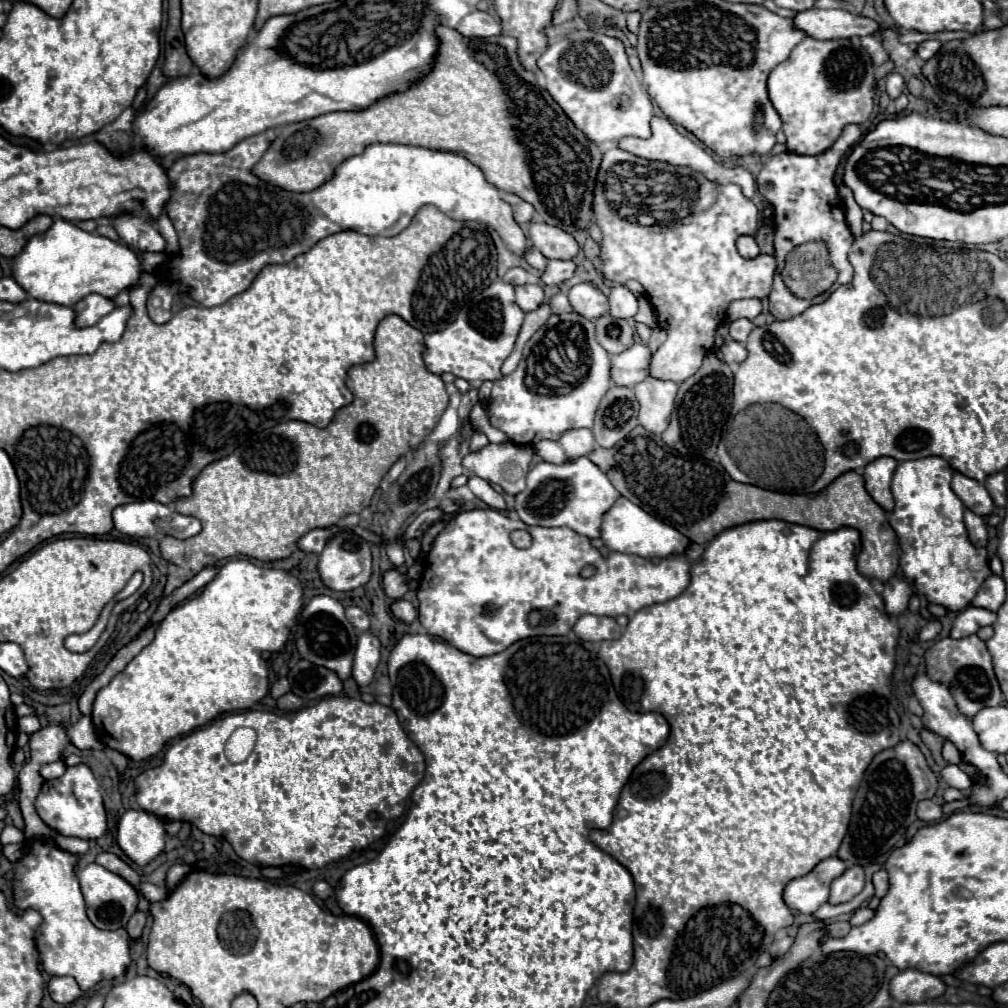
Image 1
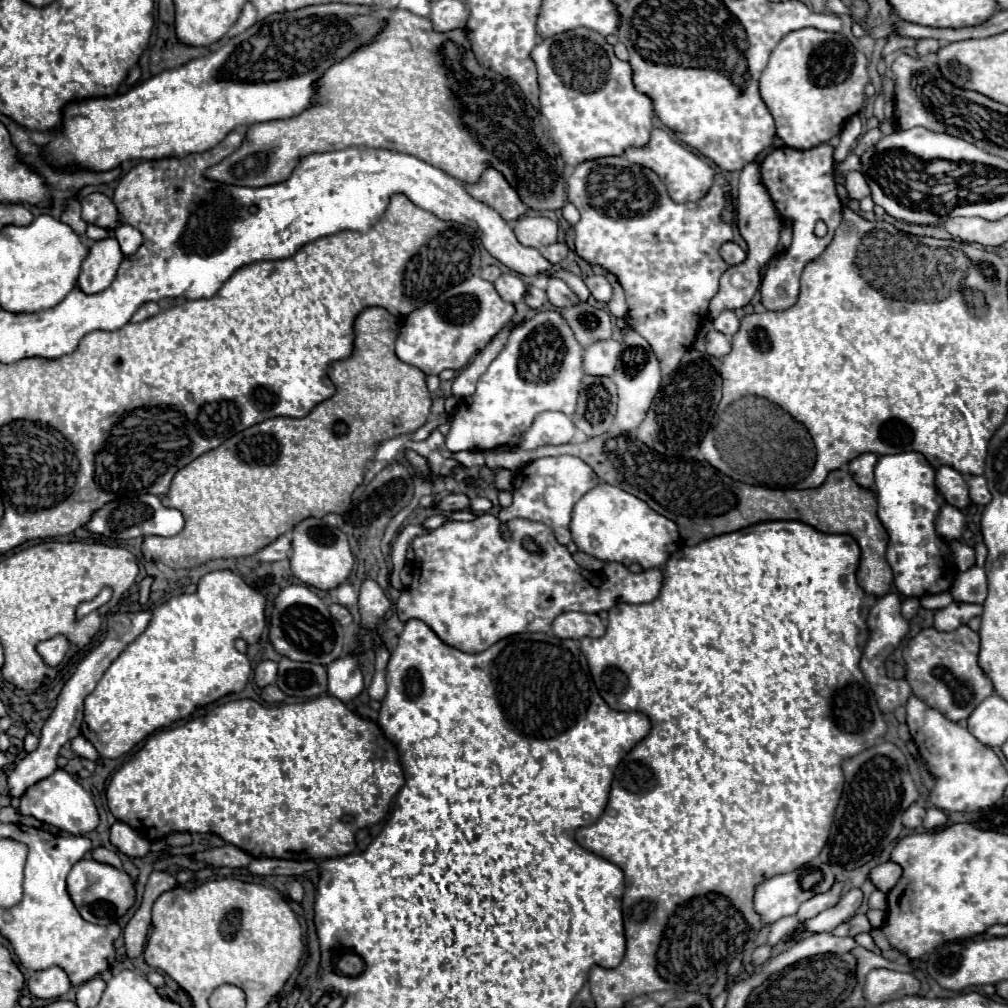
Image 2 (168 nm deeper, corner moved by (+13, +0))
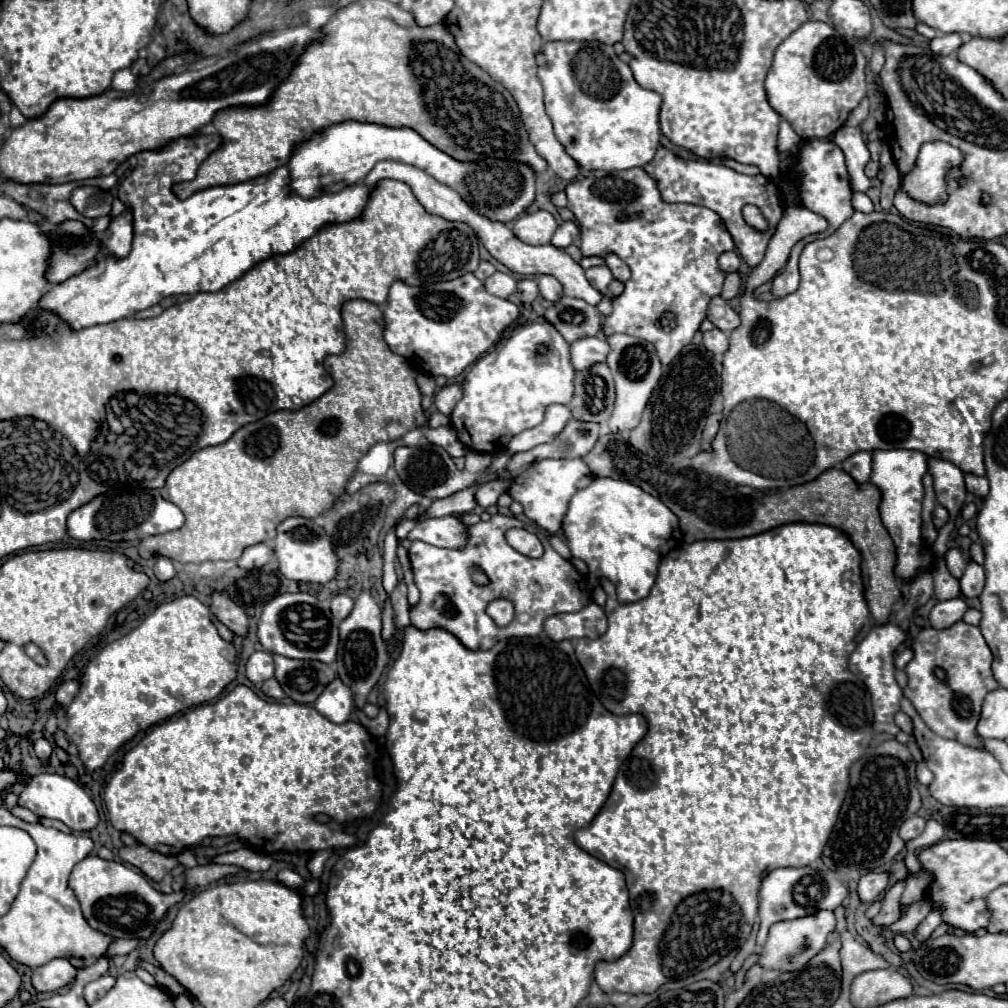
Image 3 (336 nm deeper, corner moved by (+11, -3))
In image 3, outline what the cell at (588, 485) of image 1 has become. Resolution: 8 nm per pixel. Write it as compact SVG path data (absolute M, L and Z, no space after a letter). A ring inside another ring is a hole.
M543 459L513 479L509 487L509 495L523 505L525 515L531 521L547 529L549 533L555 533L561 529L561 521L567 513L567 505L571 497L579 489L587 487L591 481L593 481L593 473L581 459Z

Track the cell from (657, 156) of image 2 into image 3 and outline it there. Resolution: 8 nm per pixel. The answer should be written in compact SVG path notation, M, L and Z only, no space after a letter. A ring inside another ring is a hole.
M659 147L655 159L649 165L645 165L643 169L659 183L659 191L661 191L663 201L667 201L667 203L695 203L695 205L703 205L703 207L709 207L715 213L719 213L723 223L727 225L727 231L731 233L731 237L735 241L739 255L743 257L743 261L749 267L755 267L763 261L767 243L773 237L779 219L783 217L781 193L769 177L763 177L761 173L759 175L743 175L743 173L737 173L737 171L721 165L718 160L698 159L697 161L690 159L689 161L689 159L682 159L673 155L671 151L667 151L665 147ZM747 203L759 207L763 217L767 217L765 231L757 231L755 227L745 223L741 209Z

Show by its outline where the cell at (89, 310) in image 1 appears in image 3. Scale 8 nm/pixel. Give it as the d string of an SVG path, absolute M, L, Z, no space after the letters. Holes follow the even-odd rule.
M127 207L119 217L115 217L103 235L103 247L115 257L125 257L131 249L133 239L133 213Z

